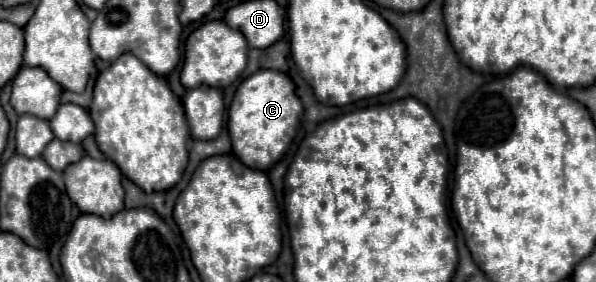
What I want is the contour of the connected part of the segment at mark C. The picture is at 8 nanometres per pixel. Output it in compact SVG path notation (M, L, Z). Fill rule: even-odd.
M272 69L256 71L254 75L250 75L240 83L228 111L228 131L234 155L250 169L268 171L292 143L302 111L304 105L296 95L296 85L286 73ZM284 131L286 131L286 143L284 143Z

